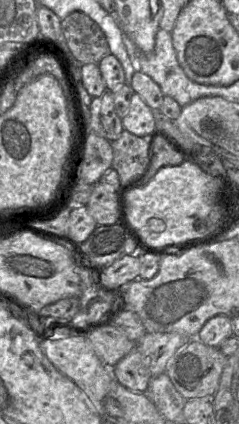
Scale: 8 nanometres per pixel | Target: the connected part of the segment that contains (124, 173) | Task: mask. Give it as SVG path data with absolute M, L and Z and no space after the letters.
M125 129L117 140L111 142L112 168L118 173L120 184L129 182L148 169L148 143L149 135L138 137Z

